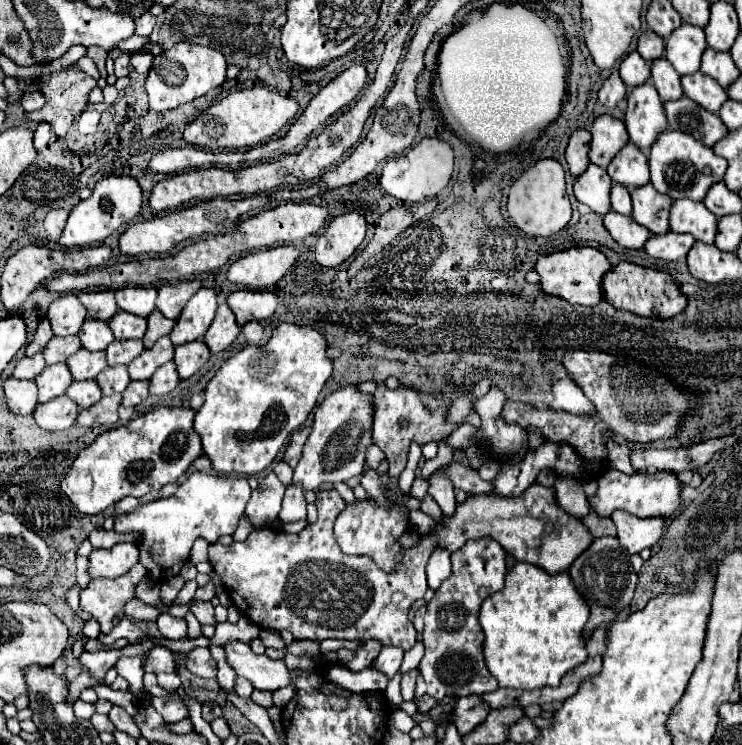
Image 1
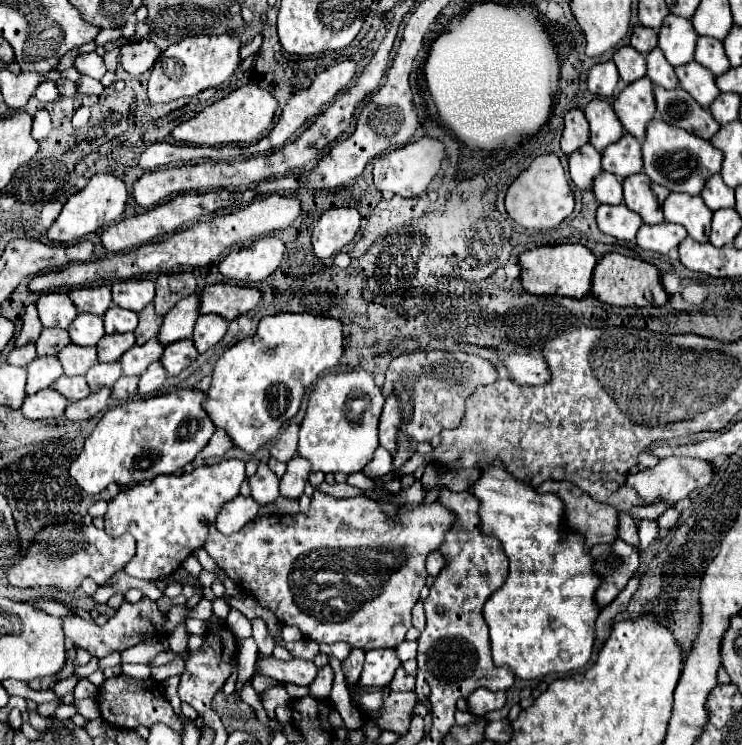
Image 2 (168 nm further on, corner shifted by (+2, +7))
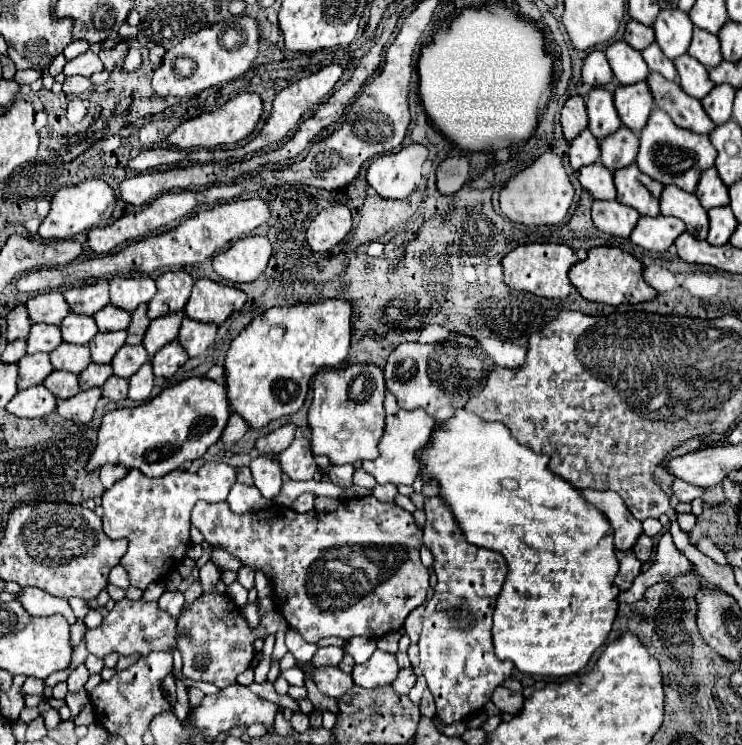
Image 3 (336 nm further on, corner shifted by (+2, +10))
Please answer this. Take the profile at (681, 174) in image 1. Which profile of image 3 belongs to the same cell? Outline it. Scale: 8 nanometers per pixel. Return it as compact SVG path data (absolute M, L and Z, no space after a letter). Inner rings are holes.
M655 110L641 132L637 166L643 174L651 176L653 180L659 180L661 184L675 184L685 192L695 192L701 172L711 168L715 164L715 158L717 150L709 142L709 136L675 126L663 110Z

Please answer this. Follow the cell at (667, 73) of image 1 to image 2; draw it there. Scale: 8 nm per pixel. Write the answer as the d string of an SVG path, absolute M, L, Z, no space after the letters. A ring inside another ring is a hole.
M657 47L653 51L649 51L645 61L647 61L647 77L655 85L661 85L665 89L675 89L679 85L673 67L667 63L667 59L663 57L663 53Z

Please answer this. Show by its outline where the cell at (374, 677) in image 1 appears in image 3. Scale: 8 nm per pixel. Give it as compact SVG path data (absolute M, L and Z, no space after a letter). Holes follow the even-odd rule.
M289 668L287 672L281 672L281 676L285 676L285 680L291 684L291 686L305 686L305 676L299 668Z

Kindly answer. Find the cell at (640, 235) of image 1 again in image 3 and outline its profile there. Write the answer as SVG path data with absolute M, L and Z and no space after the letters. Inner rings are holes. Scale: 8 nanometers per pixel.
M595 200L593 202L593 222L605 234L629 238L637 220L639 220L639 212L635 208L619 204L617 200L613 202Z

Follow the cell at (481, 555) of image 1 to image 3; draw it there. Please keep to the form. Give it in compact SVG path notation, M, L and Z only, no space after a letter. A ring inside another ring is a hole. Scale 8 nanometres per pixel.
M441 496L425 498L425 512L427 512L427 522L423 526L423 542L433 552L435 558L433 570L437 574L437 586L433 598L425 604L423 630L419 638L419 650L421 650L419 668L435 698L441 722L451 724L463 720L467 714L471 714L471 710L481 710L485 702L489 702L491 692L513 676L511 662L501 662L495 656L491 642L491 614L507 576L507 562L499 552L491 552L487 548L479 548L475 544L465 542L463 530L459 530L459 524L449 504Z

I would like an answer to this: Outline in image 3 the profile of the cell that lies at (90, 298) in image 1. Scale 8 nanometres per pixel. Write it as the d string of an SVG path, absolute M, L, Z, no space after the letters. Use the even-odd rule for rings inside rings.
M101 280L91 286L79 286L79 288L67 288L63 292L71 312L75 314L87 314L93 316L103 306L109 304L109 282Z

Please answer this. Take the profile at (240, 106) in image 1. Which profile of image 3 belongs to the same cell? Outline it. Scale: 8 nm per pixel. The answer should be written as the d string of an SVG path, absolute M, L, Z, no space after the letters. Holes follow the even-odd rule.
M243 92L243 94L237 94L233 96L231 100L227 100L221 108L217 110L211 110L211 112L205 112L197 118L191 118L187 122L183 122L181 126L177 126L167 142L171 146L177 146L177 148L217 148L217 146L235 146L237 142L245 140L251 136L251 132L255 130L257 122L261 120L261 114L263 114L263 100L259 94L255 92Z

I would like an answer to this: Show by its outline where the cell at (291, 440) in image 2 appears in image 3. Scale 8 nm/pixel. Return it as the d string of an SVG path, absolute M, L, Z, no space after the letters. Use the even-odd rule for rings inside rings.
M285 424L281 428L273 430L271 434L259 438L255 448L259 454L275 456L275 454L281 454L283 450L287 450L289 444L293 442L293 438L295 438L295 424Z

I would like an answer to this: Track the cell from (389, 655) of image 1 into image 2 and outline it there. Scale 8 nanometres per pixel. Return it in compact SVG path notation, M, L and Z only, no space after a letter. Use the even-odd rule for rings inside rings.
M373 649L365 653L363 671L359 677L361 687L385 687L391 683L395 669L401 665L395 649Z

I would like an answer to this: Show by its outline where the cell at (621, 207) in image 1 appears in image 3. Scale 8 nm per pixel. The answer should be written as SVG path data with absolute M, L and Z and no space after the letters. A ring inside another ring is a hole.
M595 162L591 166L585 166L585 170L579 170L579 182L597 200L615 200L617 196L613 172L609 172L601 162Z

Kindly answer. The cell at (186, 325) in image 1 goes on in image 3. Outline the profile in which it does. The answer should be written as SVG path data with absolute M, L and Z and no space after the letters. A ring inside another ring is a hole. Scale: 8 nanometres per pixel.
M179 310L179 312L171 312L167 316L159 316L159 318L151 320L149 330L143 338L143 346L147 348L147 352L151 356L155 356L157 350L161 350L165 344L173 342L179 336L179 326L181 326L183 318L185 318L185 312Z

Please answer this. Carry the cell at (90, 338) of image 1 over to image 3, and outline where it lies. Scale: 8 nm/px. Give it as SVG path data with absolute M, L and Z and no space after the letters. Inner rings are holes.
M69 314L61 322L61 336L65 342L71 344L87 344L95 334L97 334L97 324L93 316L83 316L83 314Z

